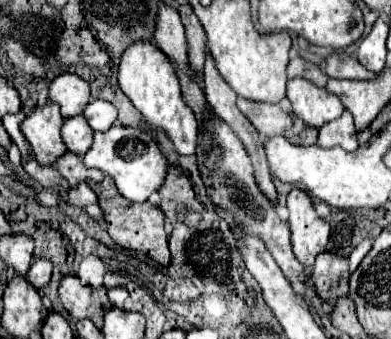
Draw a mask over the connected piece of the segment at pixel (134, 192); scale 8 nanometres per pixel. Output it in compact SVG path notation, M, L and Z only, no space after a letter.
M112 125L104 133L94 133L94 143L84 155L84 165L100 169L104 175L112 177L120 195L132 203L142 203L150 193L158 191L166 177L166 159L160 153L152 135L124 125Z

